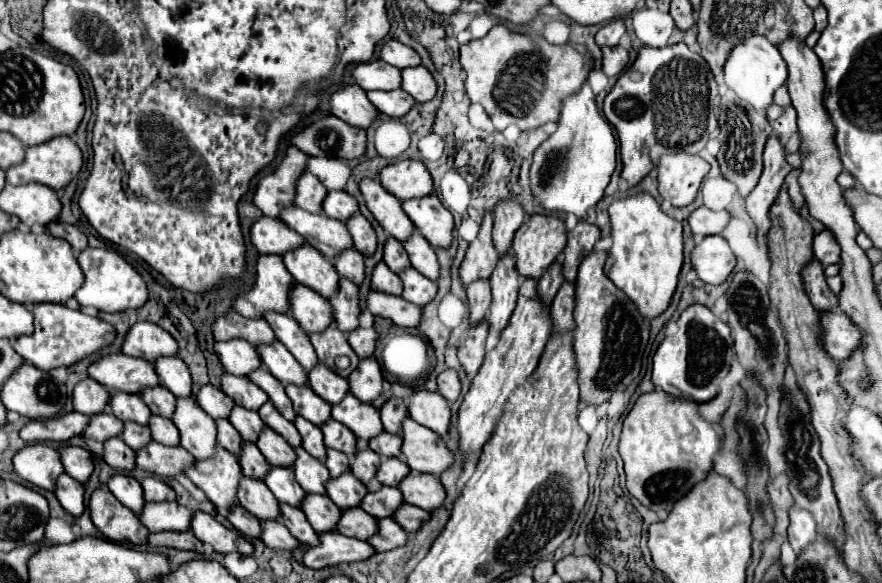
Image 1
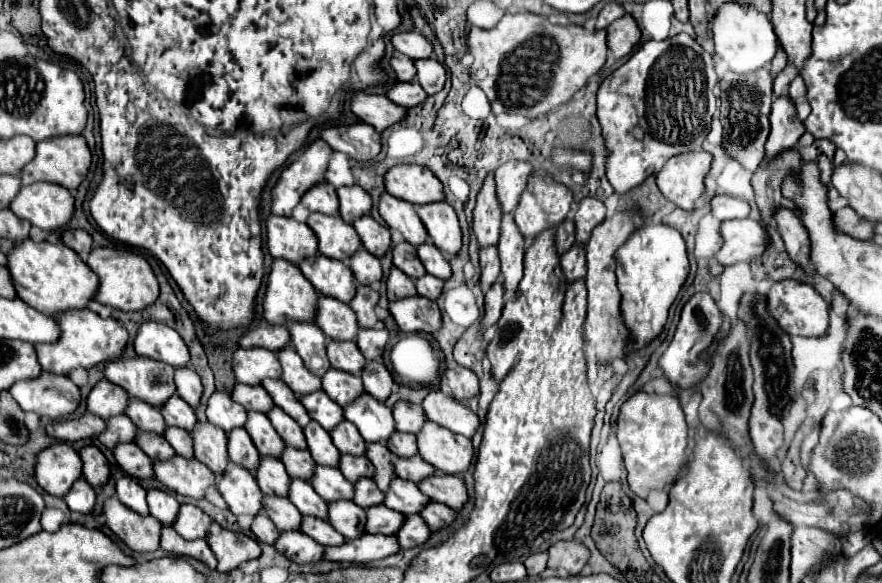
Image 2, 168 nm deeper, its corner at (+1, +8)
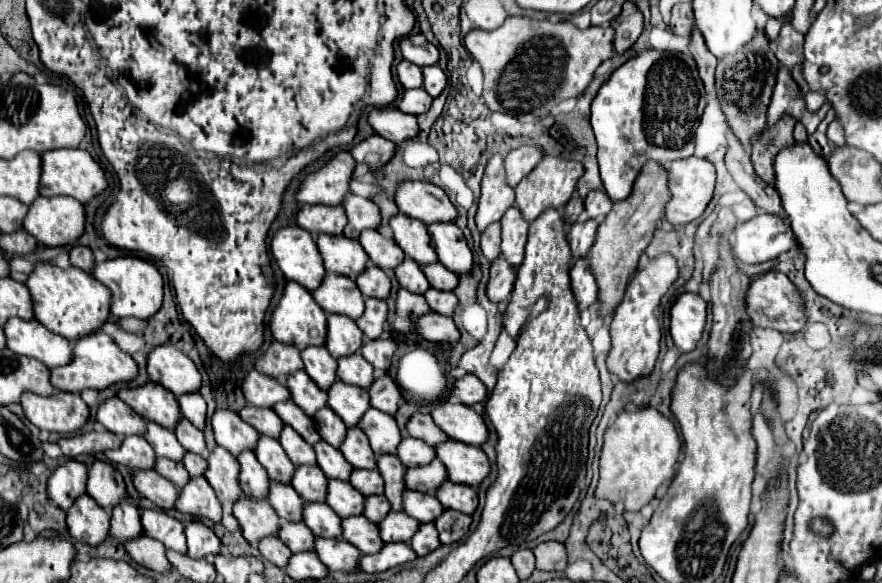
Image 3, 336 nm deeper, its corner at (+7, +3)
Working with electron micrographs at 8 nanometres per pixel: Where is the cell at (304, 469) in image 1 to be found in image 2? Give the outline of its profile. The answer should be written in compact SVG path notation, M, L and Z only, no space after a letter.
M315 465L309 483L329 503L339 499L353 499L353 483L347 481L337 467Z

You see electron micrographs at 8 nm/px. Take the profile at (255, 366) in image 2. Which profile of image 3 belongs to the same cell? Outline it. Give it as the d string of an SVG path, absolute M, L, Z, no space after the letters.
M257 370L245 376L243 394L249 404L259 408L273 408L277 402L287 402L291 398L287 386L279 384L275 378L269 378Z

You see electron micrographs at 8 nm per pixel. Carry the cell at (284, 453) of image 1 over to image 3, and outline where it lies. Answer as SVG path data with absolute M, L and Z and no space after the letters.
M299 466L293 474L293 488L305 502L325 502L327 478L317 466Z

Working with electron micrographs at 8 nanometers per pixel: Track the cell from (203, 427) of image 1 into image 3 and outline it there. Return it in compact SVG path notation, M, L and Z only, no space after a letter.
M221 446L215 448L215 452L211 452L207 456L207 472L205 478L211 484L211 488L215 490L219 502L237 502L237 498L241 498L241 486L237 482L237 474L239 474L239 466L237 460Z

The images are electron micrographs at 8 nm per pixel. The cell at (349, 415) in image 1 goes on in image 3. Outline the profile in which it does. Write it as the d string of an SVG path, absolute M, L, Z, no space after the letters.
M369 408L359 422L359 428L369 436L369 444L375 454L395 454L401 442L401 432L393 416Z

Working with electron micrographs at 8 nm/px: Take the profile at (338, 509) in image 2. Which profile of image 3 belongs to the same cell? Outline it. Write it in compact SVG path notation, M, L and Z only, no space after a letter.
M349 516L343 520L343 540L357 546L363 554L375 554L385 546L379 536L377 524L369 522L365 516Z

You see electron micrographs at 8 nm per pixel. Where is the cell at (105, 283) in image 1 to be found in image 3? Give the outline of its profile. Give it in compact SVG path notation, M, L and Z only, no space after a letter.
M121 256L115 260L107 260L101 264L95 264L93 276L105 284L113 298L111 298L111 314L115 318L135 316L135 318L151 318L163 302L163 276L157 270L155 264L137 258L137 256Z

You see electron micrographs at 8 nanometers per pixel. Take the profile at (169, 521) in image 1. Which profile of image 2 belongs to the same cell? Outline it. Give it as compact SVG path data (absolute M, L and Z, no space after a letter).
M185 503L181 505L175 521L171 523L171 527L183 537L183 539L199 539L199 537L207 537L209 533L209 515L205 515L199 507Z

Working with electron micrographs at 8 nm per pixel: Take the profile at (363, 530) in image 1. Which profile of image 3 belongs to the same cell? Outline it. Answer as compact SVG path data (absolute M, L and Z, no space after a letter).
M389 512L387 518L379 524L381 538L385 542L409 542L409 538L419 530L421 522L409 518L405 512Z

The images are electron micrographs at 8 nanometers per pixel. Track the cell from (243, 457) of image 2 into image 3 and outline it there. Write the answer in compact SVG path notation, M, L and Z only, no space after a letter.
M243 452L237 460L241 464L239 482L243 488L243 494L247 498L263 500L265 494L269 494L269 476L265 474L265 468L257 462L253 452Z

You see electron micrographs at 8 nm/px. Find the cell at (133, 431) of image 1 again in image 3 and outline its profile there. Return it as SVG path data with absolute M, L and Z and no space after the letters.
M157 458L155 470L157 470L163 478L167 478L169 482L173 482L179 490L181 490L181 486L185 486L185 482L189 482L189 478L191 478L183 464L171 462L171 460L167 460L167 458Z

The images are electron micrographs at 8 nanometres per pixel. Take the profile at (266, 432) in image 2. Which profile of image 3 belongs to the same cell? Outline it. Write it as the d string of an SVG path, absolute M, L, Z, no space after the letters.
M261 436L259 444L257 444L257 450L255 450L255 456L263 464L263 468L267 470L271 480L291 484L295 464L287 458L279 440L273 440L269 436Z

